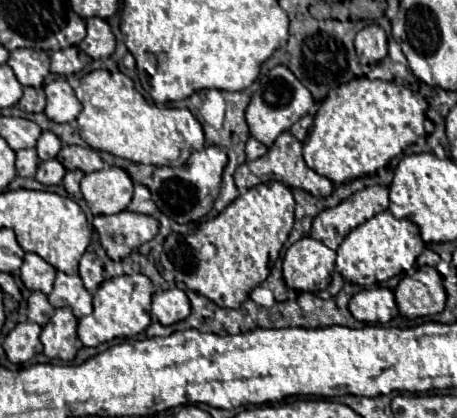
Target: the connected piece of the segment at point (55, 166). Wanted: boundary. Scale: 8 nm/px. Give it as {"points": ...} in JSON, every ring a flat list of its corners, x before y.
{"points":[[52,158,52,160,46,160,46,162,42,162,42,164,38,166,36,180,38,180,40,184,54,186,54,184,60,184,60,182,62,182,64,174,66,174,66,168,64,168,56,158]]}

